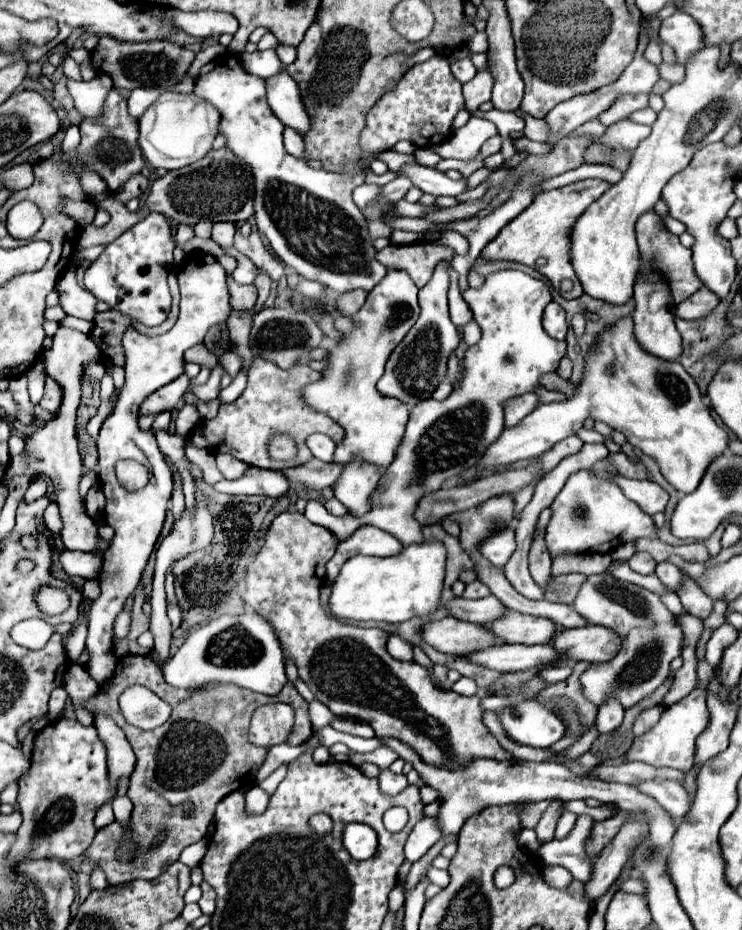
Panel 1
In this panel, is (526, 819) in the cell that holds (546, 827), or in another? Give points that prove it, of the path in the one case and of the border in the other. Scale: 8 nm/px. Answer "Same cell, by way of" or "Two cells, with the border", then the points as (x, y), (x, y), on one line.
Two cells, with the border (534, 829), (537, 827), (537, 824), (539, 823), (541, 816), (545, 813), (545, 810), (549, 807), (550, 801)

